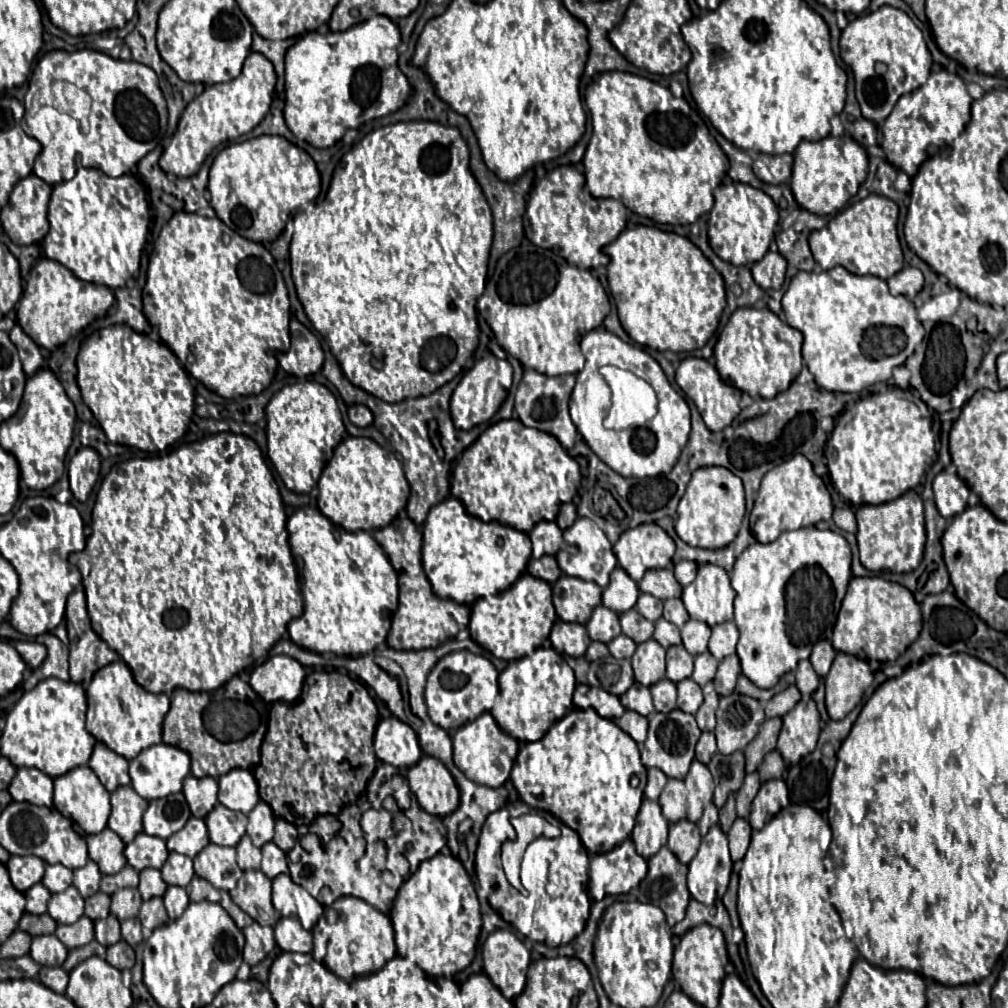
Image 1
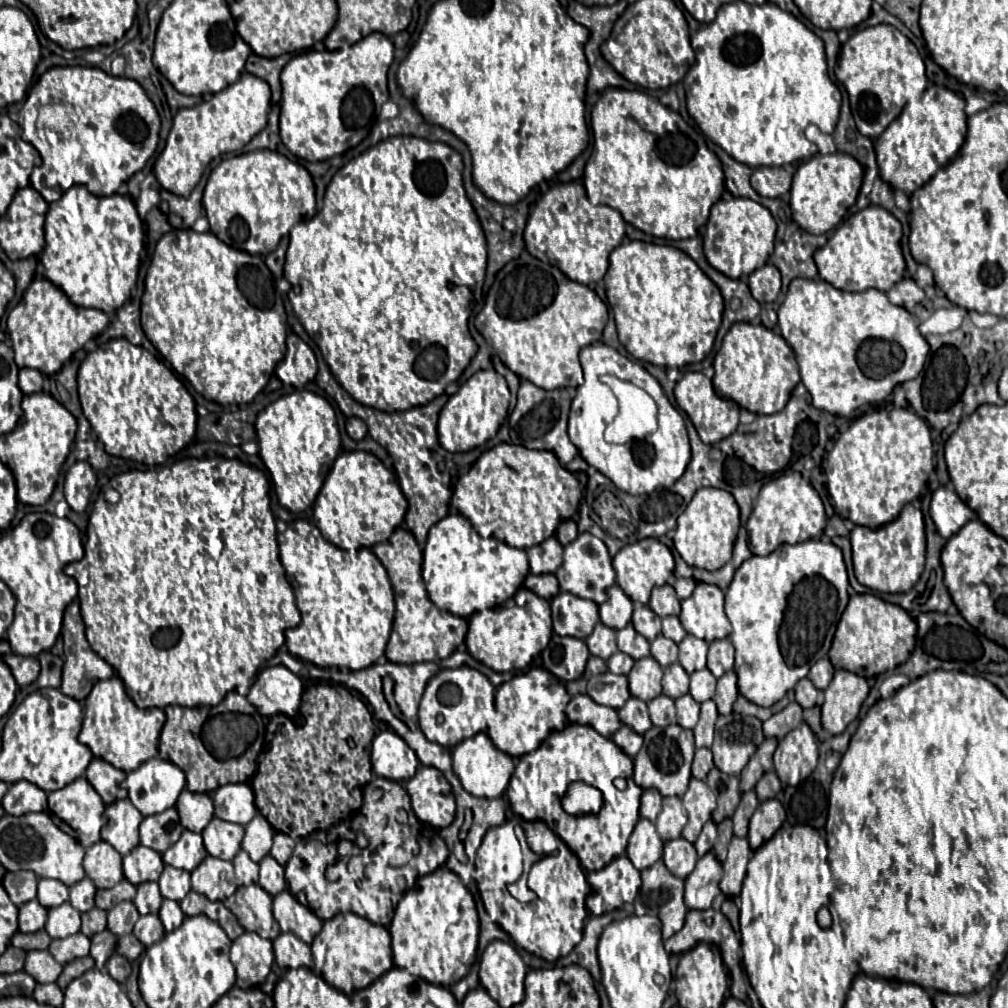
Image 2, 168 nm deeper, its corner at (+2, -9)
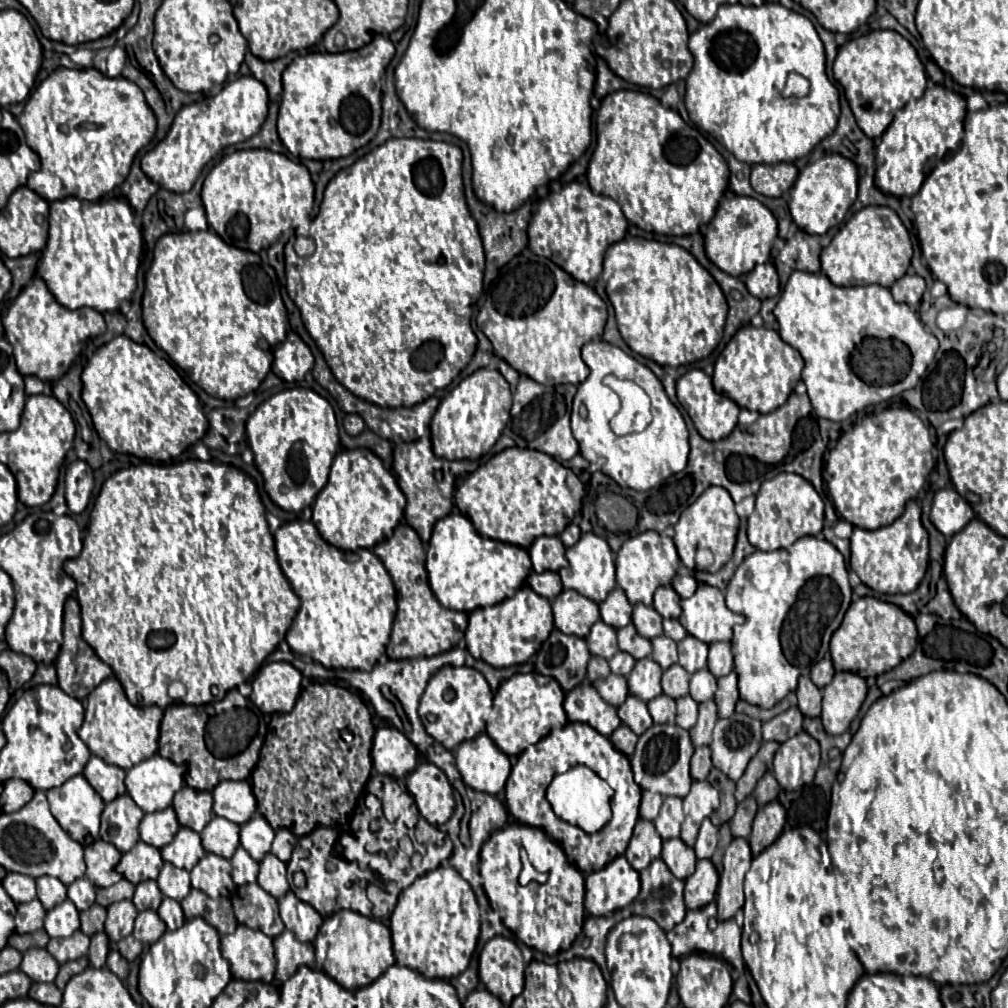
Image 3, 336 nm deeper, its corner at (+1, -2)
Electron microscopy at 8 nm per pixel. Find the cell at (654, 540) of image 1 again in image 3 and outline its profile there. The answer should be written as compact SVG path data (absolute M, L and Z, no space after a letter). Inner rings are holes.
M644 532L644 534L638 534L638 536L632 536L628 538L622 548L618 550L616 554L616 582L618 586L624 590L626 598L630 604L646 604L646 606L652 606L652 596L654 596L654 590L658 586L670 586L676 570L680 568L680 558L678 558L678 552L676 552L676 546L672 542L672 538L668 536L660 536L658 532Z

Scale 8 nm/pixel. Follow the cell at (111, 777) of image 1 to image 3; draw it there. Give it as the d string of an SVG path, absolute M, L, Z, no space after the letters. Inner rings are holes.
M92 756L84 768L84 778L102 796L104 802L112 802L124 792L124 776L126 772L122 768L106 764L98 756Z

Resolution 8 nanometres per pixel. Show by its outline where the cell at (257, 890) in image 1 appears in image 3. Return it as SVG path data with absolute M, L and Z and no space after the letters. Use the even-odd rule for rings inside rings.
M258 884L240 886L232 894L232 906L240 924L246 924L248 928L254 930L262 930L268 936L276 936L272 930L276 922L278 902Z

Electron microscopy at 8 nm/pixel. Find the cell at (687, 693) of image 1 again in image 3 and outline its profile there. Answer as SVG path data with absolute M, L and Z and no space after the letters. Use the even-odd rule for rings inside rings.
M682 696L676 700L678 702L678 716L676 716L676 724L680 728L690 730L696 724L698 718L698 704L690 698L690 696Z

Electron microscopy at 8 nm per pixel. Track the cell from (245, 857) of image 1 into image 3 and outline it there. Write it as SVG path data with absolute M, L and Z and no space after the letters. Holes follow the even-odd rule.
M238 848L236 850L236 854L232 856L230 864L232 864L232 878L234 878L234 884L236 886L256 882L258 862L252 860L252 856L244 848Z

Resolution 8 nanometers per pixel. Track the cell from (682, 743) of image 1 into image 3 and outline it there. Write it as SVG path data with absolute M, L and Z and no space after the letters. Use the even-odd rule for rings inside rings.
M654 724L650 726L636 744L636 752L630 756L630 766L634 780L642 790L658 792L662 796L684 798L690 792L690 758L694 754L692 740L688 730L678 728L676 724Z

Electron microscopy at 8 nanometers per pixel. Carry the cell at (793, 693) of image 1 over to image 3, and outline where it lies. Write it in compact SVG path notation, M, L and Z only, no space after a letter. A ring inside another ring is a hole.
M790 708L790 710L774 716L772 720L764 722L762 736L764 736L764 740L774 740L774 742L782 744L790 736L796 736L802 730L802 722L804 722L804 716L800 714L800 710Z

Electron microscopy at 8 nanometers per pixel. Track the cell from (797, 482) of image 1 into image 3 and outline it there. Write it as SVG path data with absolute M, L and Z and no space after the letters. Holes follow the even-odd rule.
M782 472L762 482L756 496L756 508L748 518L748 540L754 548L770 552L790 548L802 536L818 536L824 528L824 502L814 486L798 474Z

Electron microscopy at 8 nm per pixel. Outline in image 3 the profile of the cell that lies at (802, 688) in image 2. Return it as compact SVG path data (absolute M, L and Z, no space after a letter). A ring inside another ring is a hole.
M808 676L800 678L798 690L798 708L806 718L818 718L820 716L820 704L822 704L822 690L814 686L814 682Z

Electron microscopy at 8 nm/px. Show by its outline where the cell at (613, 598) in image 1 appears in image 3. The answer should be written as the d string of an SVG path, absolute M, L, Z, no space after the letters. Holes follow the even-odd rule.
M614 588L604 602L600 602L600 618L614 630L632 622L632 604L620 588Z

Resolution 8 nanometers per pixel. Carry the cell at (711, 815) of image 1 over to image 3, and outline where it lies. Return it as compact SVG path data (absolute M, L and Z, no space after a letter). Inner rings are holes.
M706 818L700 826L700 832L698 832L698 838L696 838L696 844L694 844L696 858L698 860L700 858L712 858L716 844L718 844L718 828Z

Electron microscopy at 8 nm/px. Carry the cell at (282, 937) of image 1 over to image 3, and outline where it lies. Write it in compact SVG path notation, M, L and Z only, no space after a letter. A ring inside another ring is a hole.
M290 930L274 938L274 950L278 960L274 978L280 982L286 982L300 966L312 966L314 946L310 942L300 942Z

